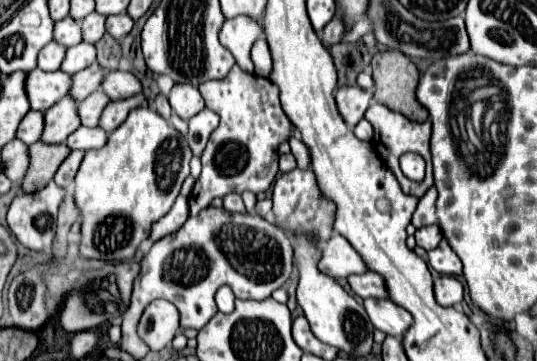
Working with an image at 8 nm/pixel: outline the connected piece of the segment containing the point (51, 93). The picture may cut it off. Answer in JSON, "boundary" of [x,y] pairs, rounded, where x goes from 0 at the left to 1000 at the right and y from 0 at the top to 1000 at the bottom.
{"boundary":[[[60,191],[48,213],[48,258],[63,307],[86,307],[97,285],[127,263],[127,241],[134,241],[134,208],[119,197],[86,202],[74,191]]]}

